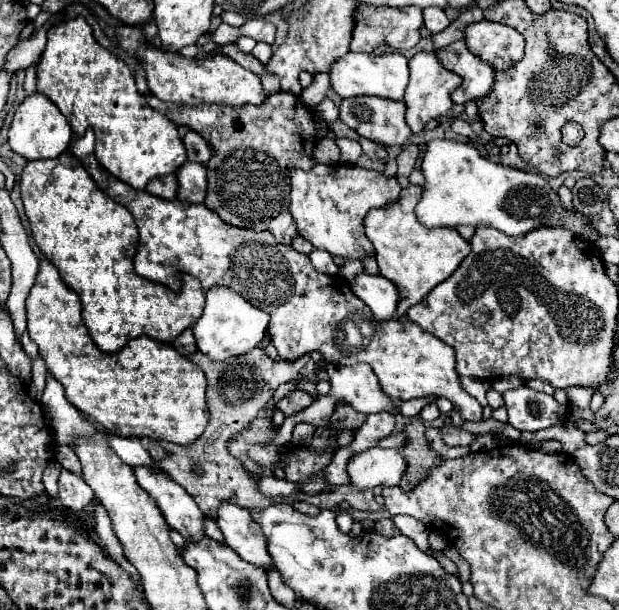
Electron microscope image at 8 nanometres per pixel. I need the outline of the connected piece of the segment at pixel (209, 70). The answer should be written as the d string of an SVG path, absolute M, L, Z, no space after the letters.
M120 27L118 29L118 39L120 47L128 51L130 55L144 57L140 61L146 69L146 79L152 95L166 103L176 103L176 105L188 105L188 107L198 107L198 105L232 105L232 107L242 107L242 105L260 105L266 99L266 93L262 89L260 77L244 67L240 67L236 61L216 55L208 59L186 59L180 57L178 53L162 53L156 47L148 47L146 39L142 37L140 29L136 27Z

